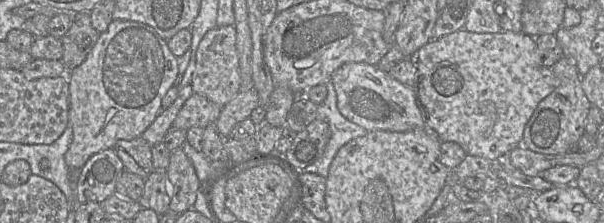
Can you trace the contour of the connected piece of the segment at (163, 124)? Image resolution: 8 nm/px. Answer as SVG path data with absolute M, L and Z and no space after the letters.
M191 84L180 89L173 104L165 111L160 112L152 124L143 132L142 137L151 147L156 143L163 142L182 106L193 94Z

